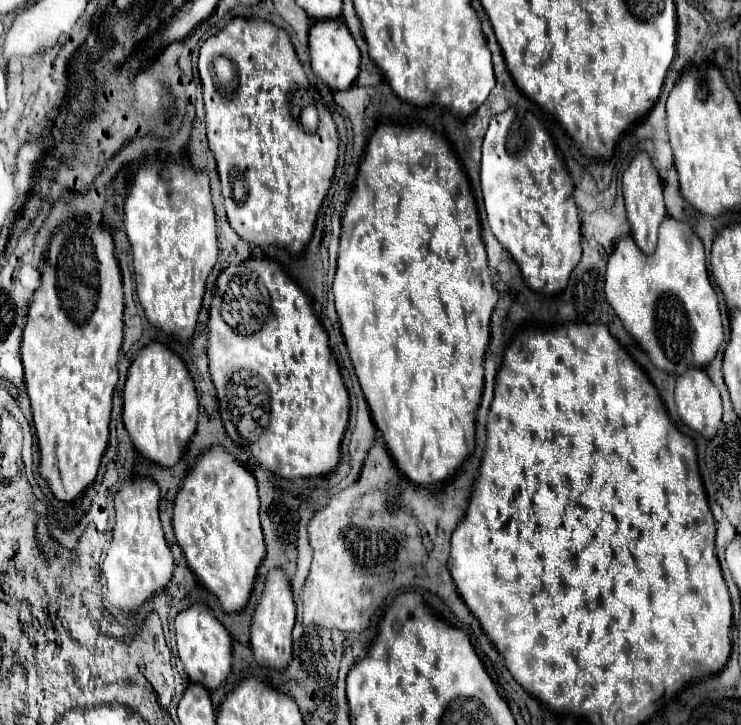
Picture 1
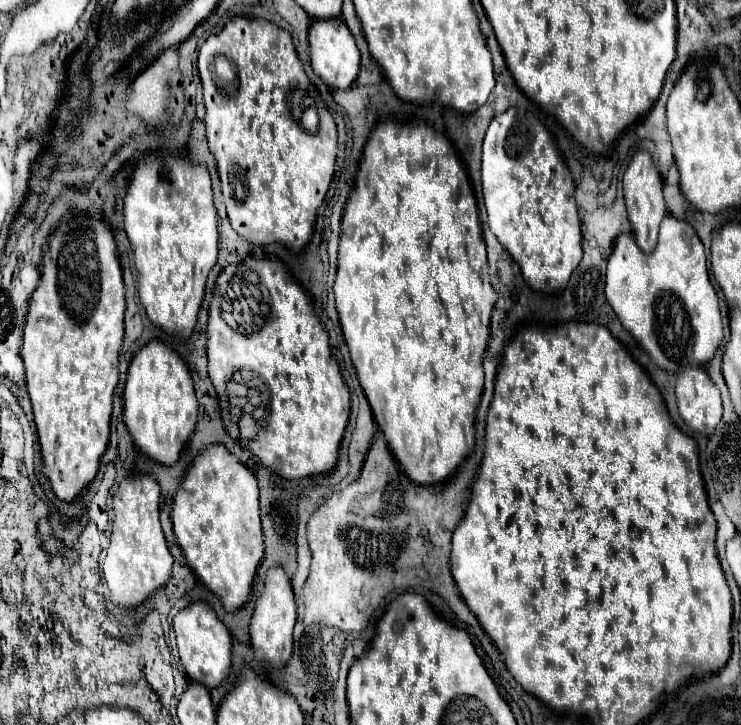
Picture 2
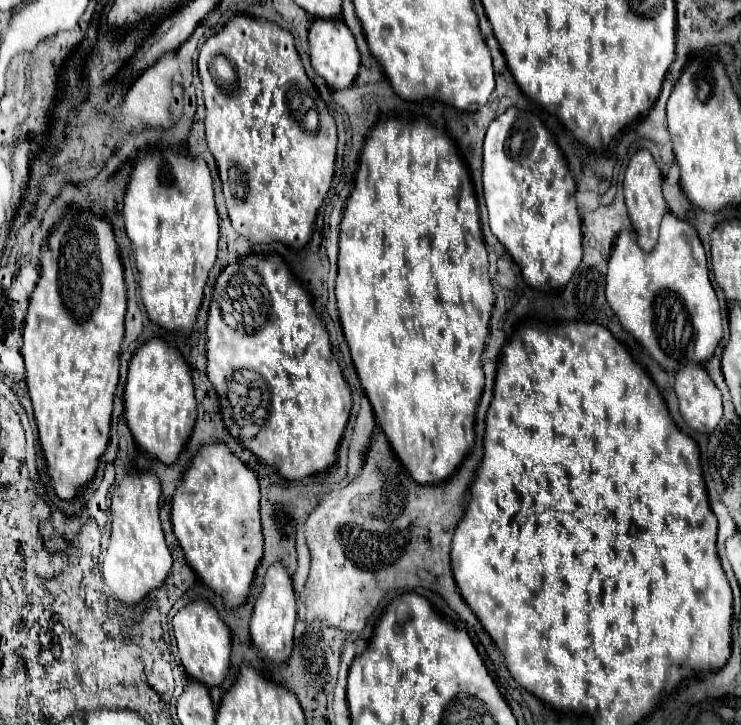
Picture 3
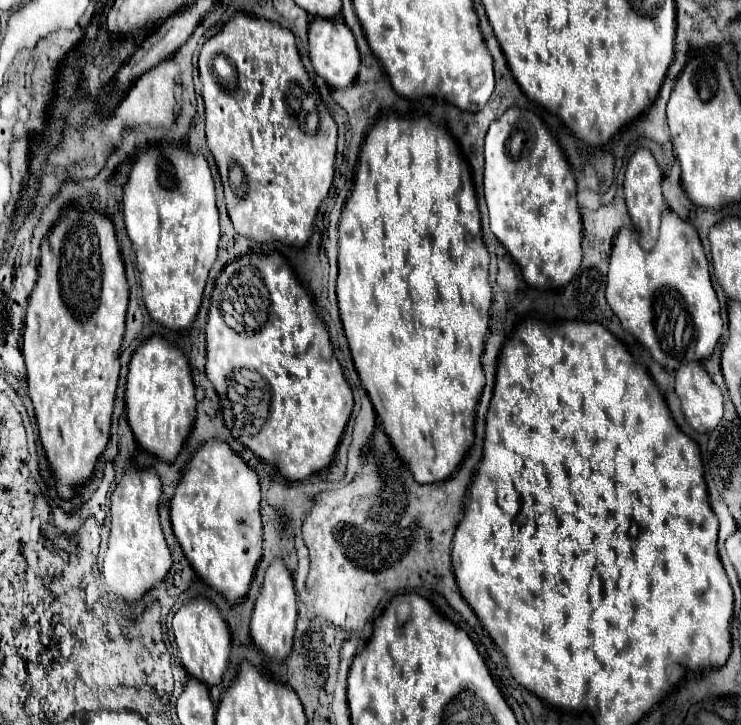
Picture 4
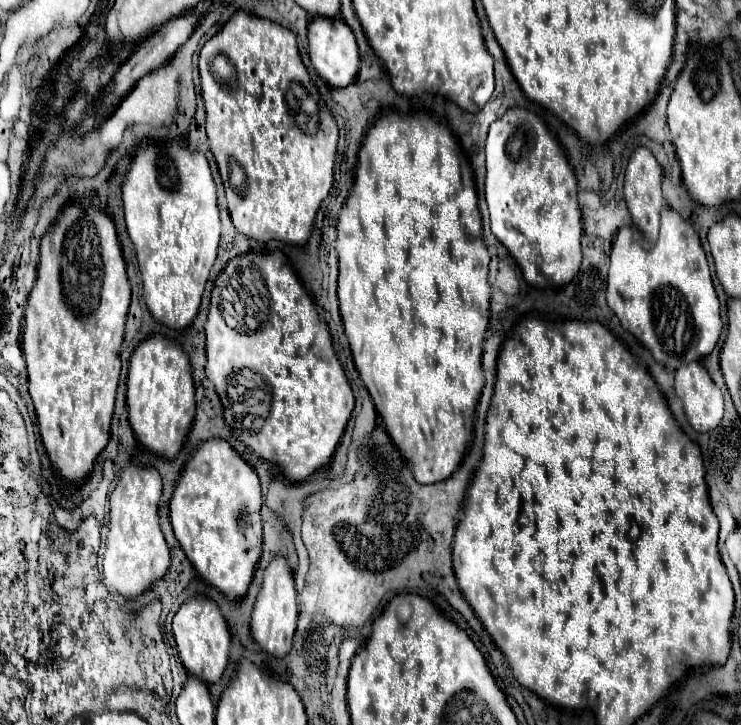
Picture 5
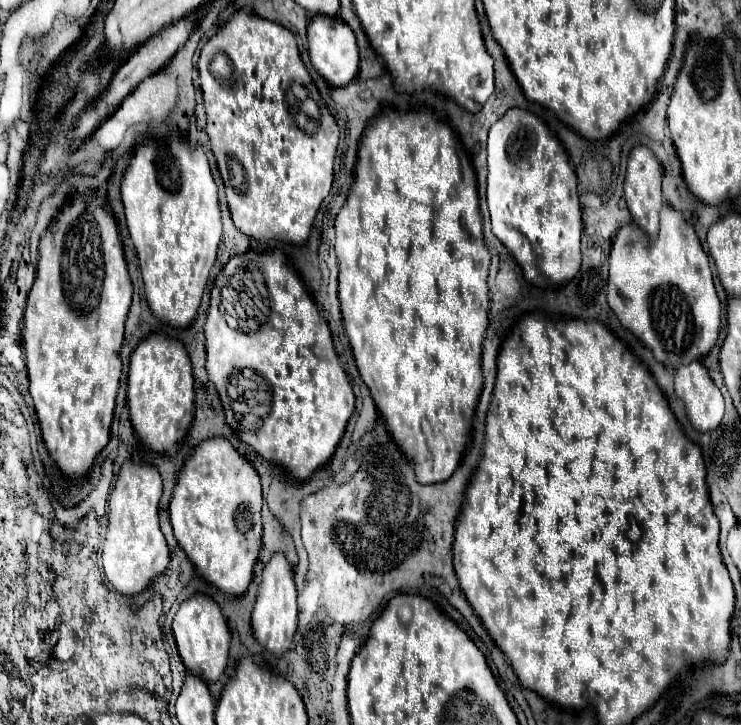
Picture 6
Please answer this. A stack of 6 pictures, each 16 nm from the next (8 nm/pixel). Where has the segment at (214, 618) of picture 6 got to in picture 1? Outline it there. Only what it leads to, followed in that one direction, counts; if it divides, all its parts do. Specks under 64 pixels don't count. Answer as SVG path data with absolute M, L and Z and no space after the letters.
M194 604L176 616L176 644L178 658L190 678L190 682L202 684L206 690L218 690L232 672L232 638L228 630L214 618L210 608Z

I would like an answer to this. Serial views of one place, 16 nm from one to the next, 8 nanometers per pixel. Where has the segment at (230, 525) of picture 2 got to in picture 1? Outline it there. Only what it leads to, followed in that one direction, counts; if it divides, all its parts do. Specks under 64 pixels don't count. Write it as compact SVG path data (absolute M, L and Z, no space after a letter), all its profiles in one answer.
M222 446L198 456L174 502L174 534L188 568L212 592L228 614L248 604L256 572L264 560L264 538L258 518L256 478Z

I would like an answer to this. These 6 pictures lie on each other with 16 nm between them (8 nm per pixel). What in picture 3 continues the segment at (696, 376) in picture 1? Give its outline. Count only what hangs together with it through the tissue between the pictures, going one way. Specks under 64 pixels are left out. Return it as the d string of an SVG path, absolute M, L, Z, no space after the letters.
M688 364L676 374L676 396L684 422L702 434L712 434L722 420L722 394L700 364Z

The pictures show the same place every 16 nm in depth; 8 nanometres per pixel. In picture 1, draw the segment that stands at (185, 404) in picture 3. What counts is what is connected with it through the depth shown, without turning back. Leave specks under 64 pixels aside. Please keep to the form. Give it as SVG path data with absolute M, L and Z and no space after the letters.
M150 342L132 362L122 398L122 422L134 450L158 466L174 466L188 446L198 420L194 380L182 358L160 342Z

